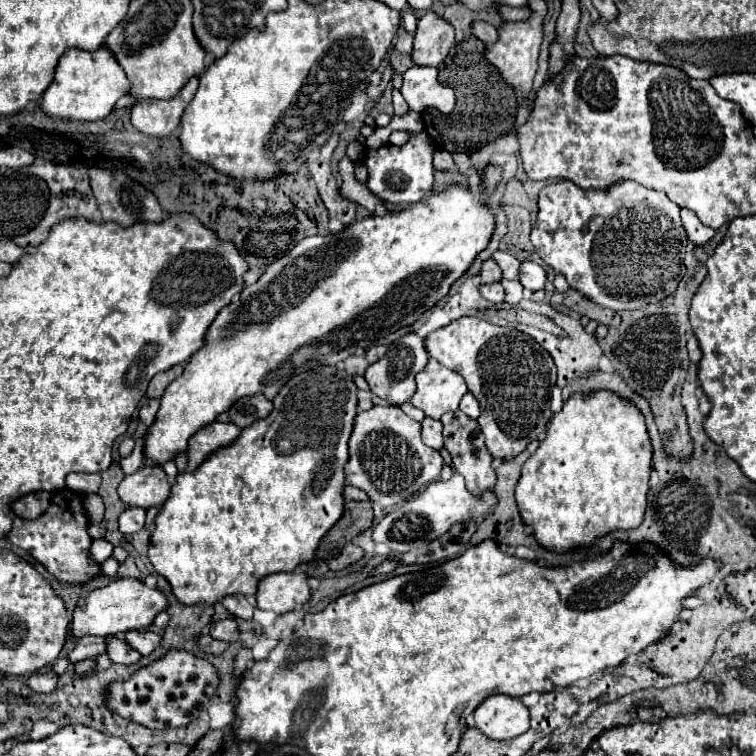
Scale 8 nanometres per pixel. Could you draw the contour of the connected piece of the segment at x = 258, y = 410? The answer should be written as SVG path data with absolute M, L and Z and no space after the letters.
M262 393L254 395L254 397L246 397L246 399L240 399L238 403L234 403L234 407L228 411L232 423L236 423L238 427L248 427L252 425L254 421L260 421L260 419L266 419L272 411L272 401L266 399Z

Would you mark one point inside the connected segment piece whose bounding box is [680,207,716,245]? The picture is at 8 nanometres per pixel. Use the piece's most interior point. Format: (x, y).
(698, 234)

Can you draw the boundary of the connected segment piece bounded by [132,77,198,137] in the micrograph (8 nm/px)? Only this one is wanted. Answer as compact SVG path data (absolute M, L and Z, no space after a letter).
M192 77L170 101L144 101L132 107L132 125L148 137L168 137L180 125L186 105L198 89L198 77Z

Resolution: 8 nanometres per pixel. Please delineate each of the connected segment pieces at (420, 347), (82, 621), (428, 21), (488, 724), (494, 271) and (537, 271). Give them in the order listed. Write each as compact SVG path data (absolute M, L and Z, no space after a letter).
M406 333L400 339L396 339L394 343L390 343L390 347L382 359L368 365L364 379L368 381L372 393L376 393L378 397L382 397L384 401L388 401L392 405L400 405L400 403L410 401L410 397L416 389L414 375L420 369L424 369L426 363L428 363L428 353L424 347L424 337L420 337L418 333Z
M116 579L102 589L90 591L86 597L78 599L72 617L72 637L80 639L84 635L98 635L98 637L112 637L126 633L130 629L148 629L152 619L168 607L166 597L158 589L146 587L138 579Z
M428 11L418 19L412 61L418 67L442 67L454 45L454 29L448 21Z
M492 695L474 711L476 727L492 739L514 739L530 727L524 703L508 695Z
M488 259L488 261L482 263L478 279L480 279L480 283L494 283L494 281L502 279L502 271L500 271L500 267L492 259Z
M524 261L520 265L520 283L530 289L530 291L538 291L538 289L544 289L544 283L546 283L546 271L532 263L532 261Z

